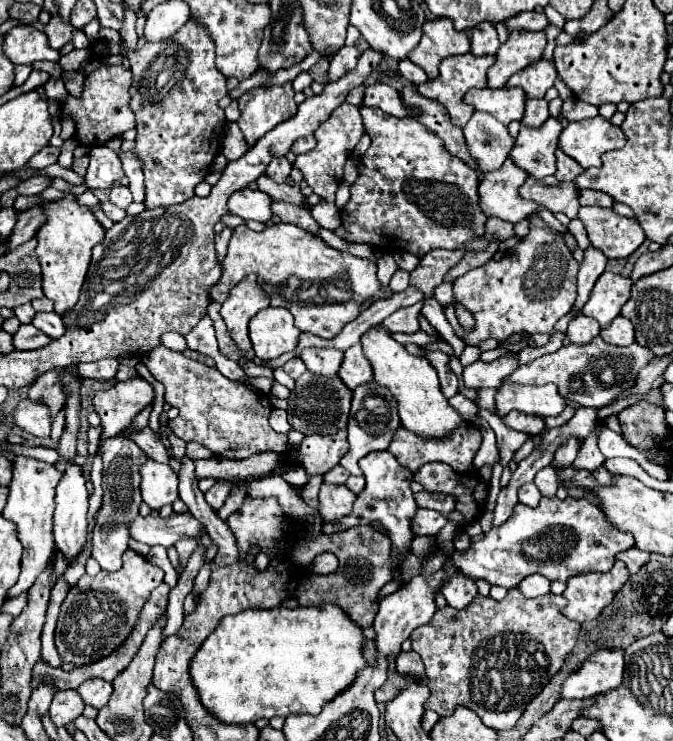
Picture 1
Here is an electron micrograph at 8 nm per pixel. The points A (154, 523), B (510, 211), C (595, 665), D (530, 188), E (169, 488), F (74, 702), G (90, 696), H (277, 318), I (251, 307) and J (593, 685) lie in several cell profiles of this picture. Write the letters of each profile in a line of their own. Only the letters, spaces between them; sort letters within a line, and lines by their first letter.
A
B
C J
D
E
F
G
H
I

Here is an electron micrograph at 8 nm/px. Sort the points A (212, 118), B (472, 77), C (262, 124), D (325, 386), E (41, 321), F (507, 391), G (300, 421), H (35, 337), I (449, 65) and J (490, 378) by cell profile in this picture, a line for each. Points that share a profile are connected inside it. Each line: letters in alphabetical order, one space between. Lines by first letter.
A
B I
C
D G
E
F
H
J

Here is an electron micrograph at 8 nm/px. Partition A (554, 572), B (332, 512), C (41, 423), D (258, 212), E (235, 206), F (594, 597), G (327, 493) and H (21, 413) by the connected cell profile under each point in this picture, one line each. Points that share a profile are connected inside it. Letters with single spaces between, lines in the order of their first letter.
A
B G
C H
D E
F

